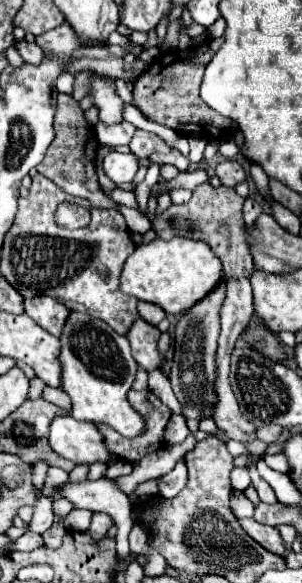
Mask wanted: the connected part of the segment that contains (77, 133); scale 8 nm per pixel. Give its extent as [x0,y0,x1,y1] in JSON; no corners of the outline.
[39,95,119,209]

